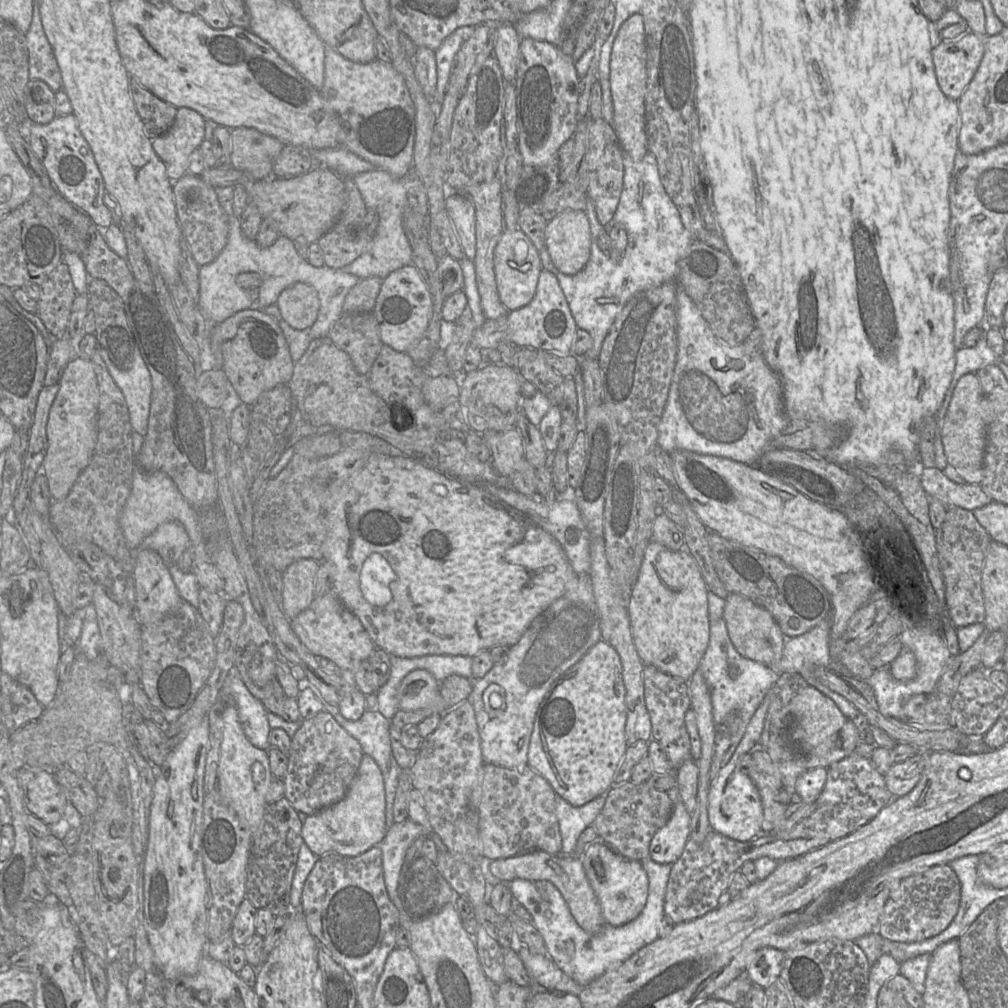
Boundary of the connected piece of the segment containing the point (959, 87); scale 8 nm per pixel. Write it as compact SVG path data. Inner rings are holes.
M975 33L959 39L934 40L932 59L943 94L958 101L972 81L985 52L985 40Z

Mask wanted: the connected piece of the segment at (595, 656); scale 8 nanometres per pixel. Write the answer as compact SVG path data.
M600 639L550 687L535 717L528 765L545 778L569 804L583 806L614 784L615 773L628 747L626 721L626 689L621 659L612 645Z

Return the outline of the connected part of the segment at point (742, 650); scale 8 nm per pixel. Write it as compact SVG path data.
M729 593L724 613L728 634L736 650L742 656L772 669L772 666L780 661L786 642L786 637L773 616L766 609L737 593Z

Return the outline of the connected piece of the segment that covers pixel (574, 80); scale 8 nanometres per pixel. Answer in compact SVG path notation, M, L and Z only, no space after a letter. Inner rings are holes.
M533 38L521 40L515 77L517 148L523 165L543 166L574 136L578 124L579 82L575 63L558 46Z

